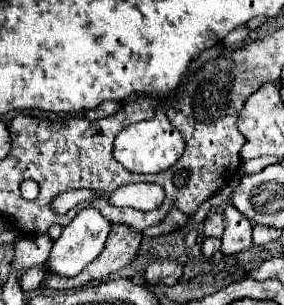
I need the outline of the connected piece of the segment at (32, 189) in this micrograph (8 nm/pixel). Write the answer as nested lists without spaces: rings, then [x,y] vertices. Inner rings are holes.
[[[33,180],[24,181],[20,186],[20,190],[23,198],[29,201],[34,200],[40,191],[38,184]]]

